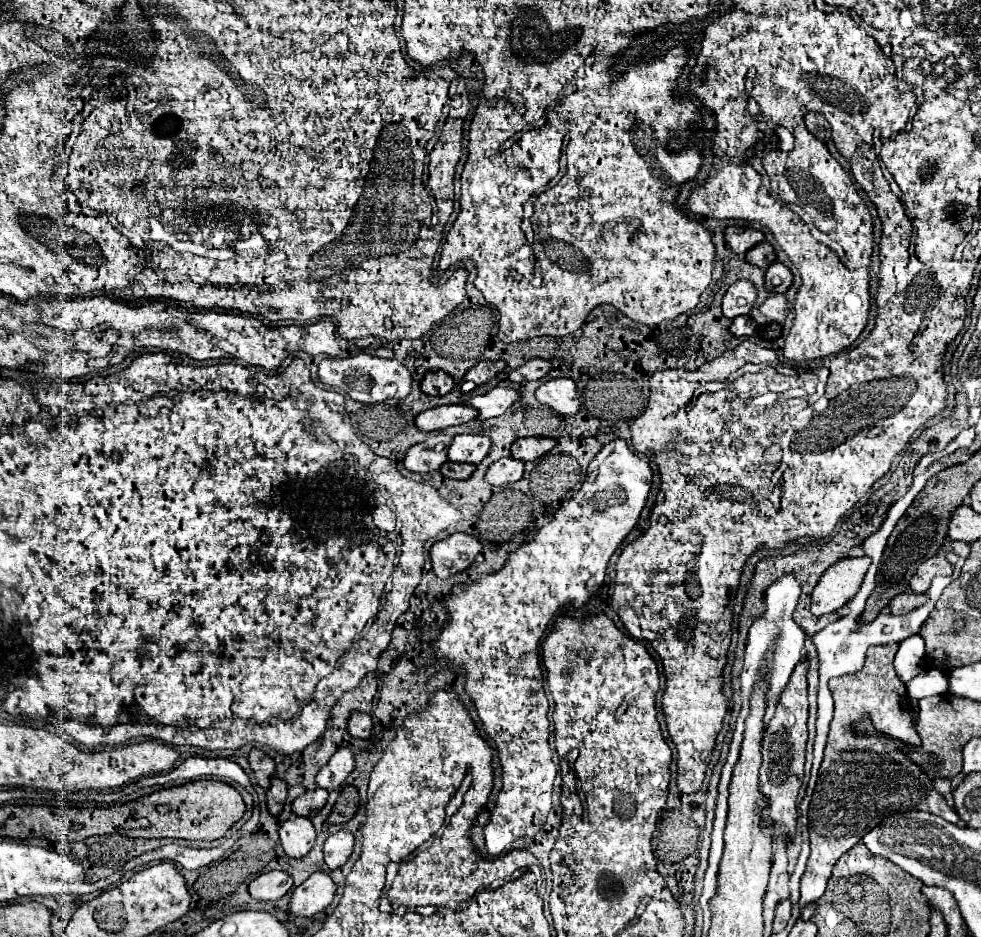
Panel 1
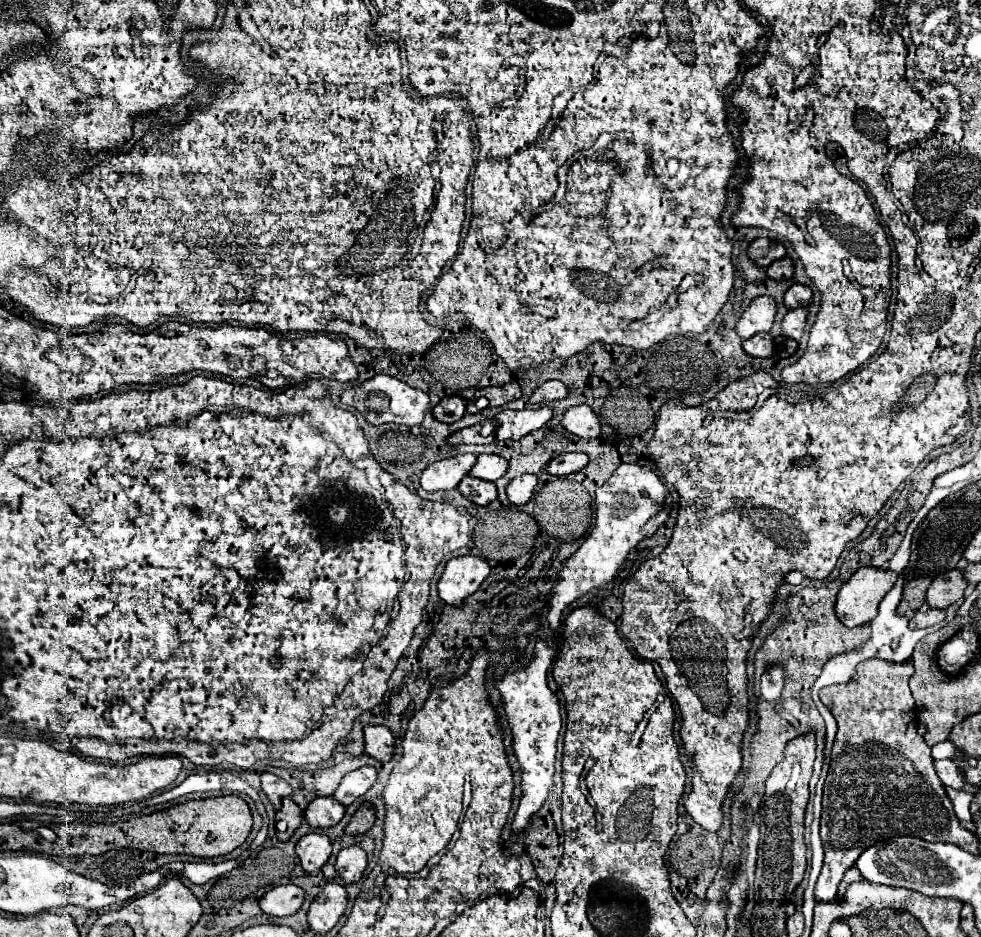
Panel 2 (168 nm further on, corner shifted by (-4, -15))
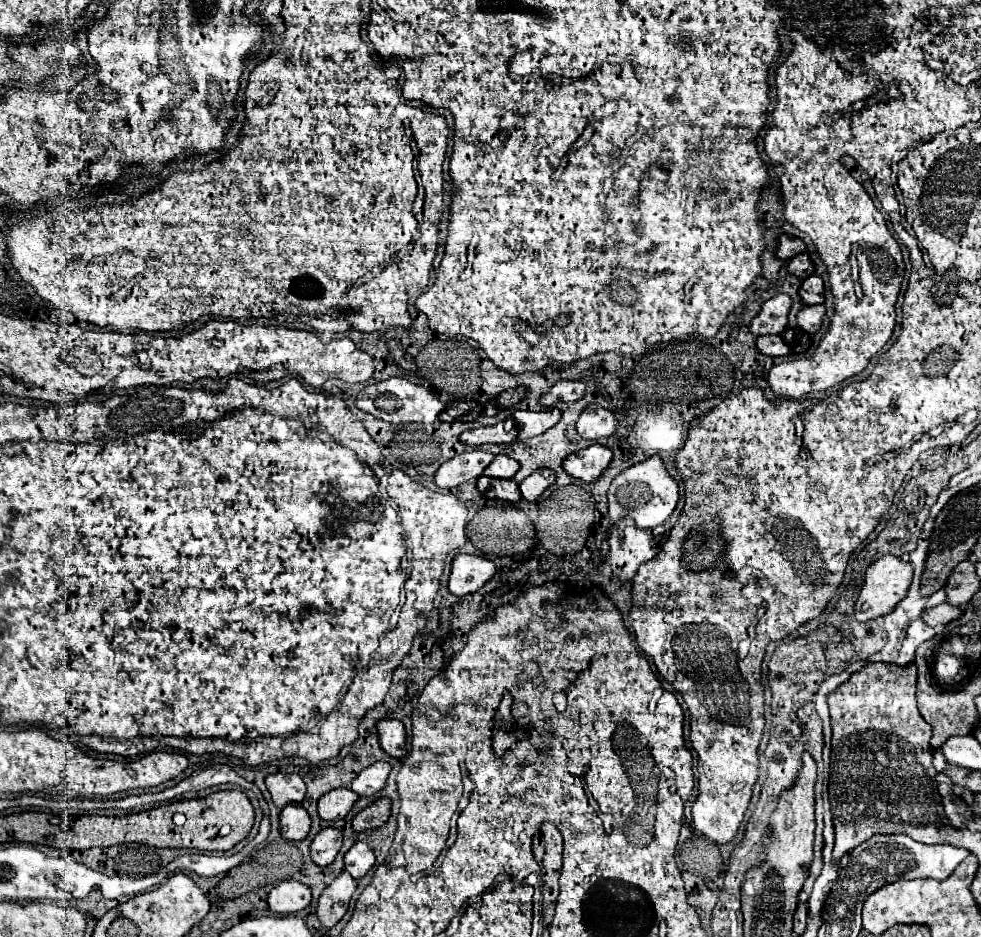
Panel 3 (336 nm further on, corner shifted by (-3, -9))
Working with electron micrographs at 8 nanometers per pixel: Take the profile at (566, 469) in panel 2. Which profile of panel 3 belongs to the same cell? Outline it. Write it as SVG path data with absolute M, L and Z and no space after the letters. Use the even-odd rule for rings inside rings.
M590 445L582 451L572 453L562 467L570 477L582 479L584 483L594 483L608 469L612 455L612 449L604 445Z

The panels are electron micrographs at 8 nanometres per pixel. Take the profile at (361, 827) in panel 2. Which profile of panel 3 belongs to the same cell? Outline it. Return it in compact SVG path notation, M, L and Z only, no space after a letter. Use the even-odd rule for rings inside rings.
M380 797L376 799L372 805L368 805L366 809L362 809L354 821L352 821L352 827L356 833L360 831L368 831L368 829L378 829L382 825L388 823L390 819L390 807L392 807L392 801L388 797Z

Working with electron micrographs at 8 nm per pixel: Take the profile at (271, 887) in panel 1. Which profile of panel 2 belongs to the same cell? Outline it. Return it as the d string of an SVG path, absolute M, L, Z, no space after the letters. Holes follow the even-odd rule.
M287 883L287 885L279 885L267 891L259 899L259 907L263 913L271 917L287 917L299 911L303 899L305 899L305 891L297 885Z

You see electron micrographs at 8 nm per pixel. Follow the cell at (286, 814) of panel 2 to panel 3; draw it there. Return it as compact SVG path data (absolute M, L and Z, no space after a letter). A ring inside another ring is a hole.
M286 805L280 813L280 831L284 839L302 841L310 833L312 821L302 805Z

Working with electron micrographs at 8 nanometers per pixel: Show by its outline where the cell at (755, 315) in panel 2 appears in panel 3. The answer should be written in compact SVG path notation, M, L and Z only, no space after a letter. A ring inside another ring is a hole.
M776 295L770 301L766 301L760 309L760 313L754 317L750 331L758 335L778 335L788 325L788 313L792 307L792 299L788 295Z

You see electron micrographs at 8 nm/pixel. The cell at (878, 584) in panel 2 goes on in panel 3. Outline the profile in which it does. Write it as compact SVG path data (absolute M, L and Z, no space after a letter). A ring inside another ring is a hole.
M884 555L866 571L866 583L856 601L856 619L872 621L894 611L910 589L914 567L894 555Z

